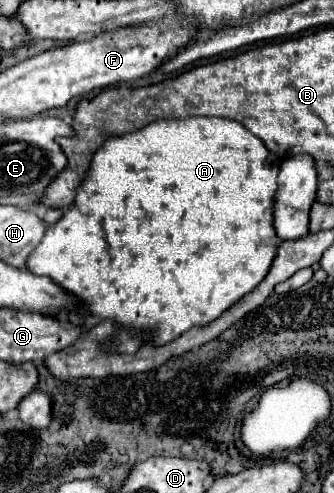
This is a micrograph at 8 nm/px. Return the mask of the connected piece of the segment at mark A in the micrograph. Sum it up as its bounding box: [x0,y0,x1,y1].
[26,118,280,354]

